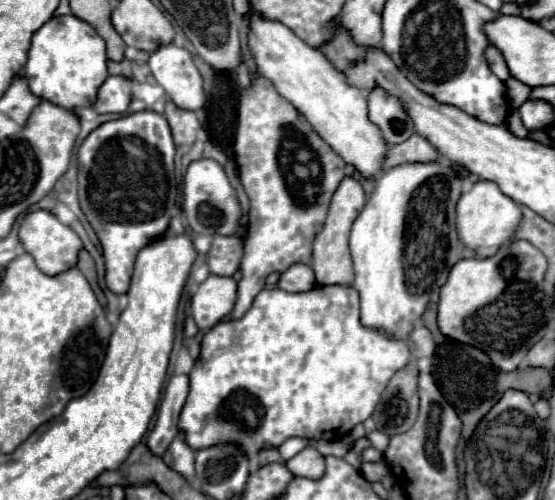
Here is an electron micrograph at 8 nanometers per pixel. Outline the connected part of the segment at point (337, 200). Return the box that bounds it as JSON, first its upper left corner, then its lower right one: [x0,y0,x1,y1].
[312,177,366,287]

